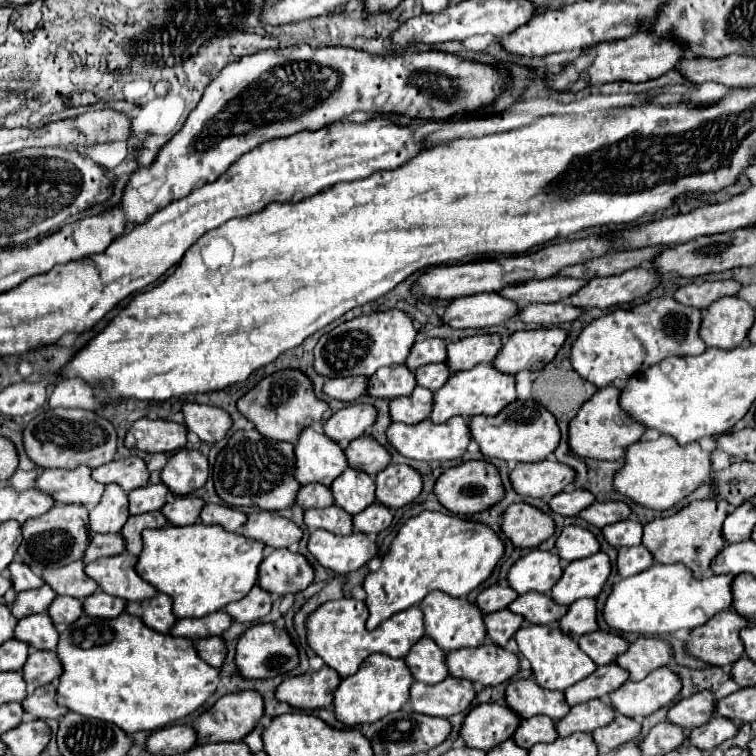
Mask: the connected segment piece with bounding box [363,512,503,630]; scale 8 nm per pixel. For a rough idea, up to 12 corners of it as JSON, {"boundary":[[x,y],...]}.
{"boundary":[[409,518],[363,582],[367,630],[433,590],[469,594],[503,556],[485,524]]}

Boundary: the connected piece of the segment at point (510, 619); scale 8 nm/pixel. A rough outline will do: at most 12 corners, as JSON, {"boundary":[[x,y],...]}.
{"boundary":[[511,610],[483,616],[487,638],[497,646],[521,628],[523,616]]}

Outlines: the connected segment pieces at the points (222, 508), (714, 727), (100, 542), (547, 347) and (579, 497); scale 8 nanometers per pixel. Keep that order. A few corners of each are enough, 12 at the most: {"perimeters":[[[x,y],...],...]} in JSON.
{"perimeters":[[[205,504],[201,520],[239,532],[247,516],[225,504]],[[717,716],[691,730],[685,744],[701,752],[717,748],[739,730],[731,720]],[[91,534],[83,554],[89,564],[125,552],[121,534]],[[561,328],[511,334],[493,360],[503,374],[539,370],[563,346]],[[587,490],[555,494],[547,504],[553,514],[575,516],[595,502]]]}

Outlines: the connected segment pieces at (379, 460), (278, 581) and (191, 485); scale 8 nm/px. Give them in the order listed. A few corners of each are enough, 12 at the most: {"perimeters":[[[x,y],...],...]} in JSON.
{"perimeters":[[[371,436],[351,440],[345,458],[351,468],[375,476],[391,460]],[[273,550],[257,586],[271,596],[297,594],[313,582],[305,556]],[[199,450],[175,452],[161,482],[175,496],[199,490],[209,462]]]}

